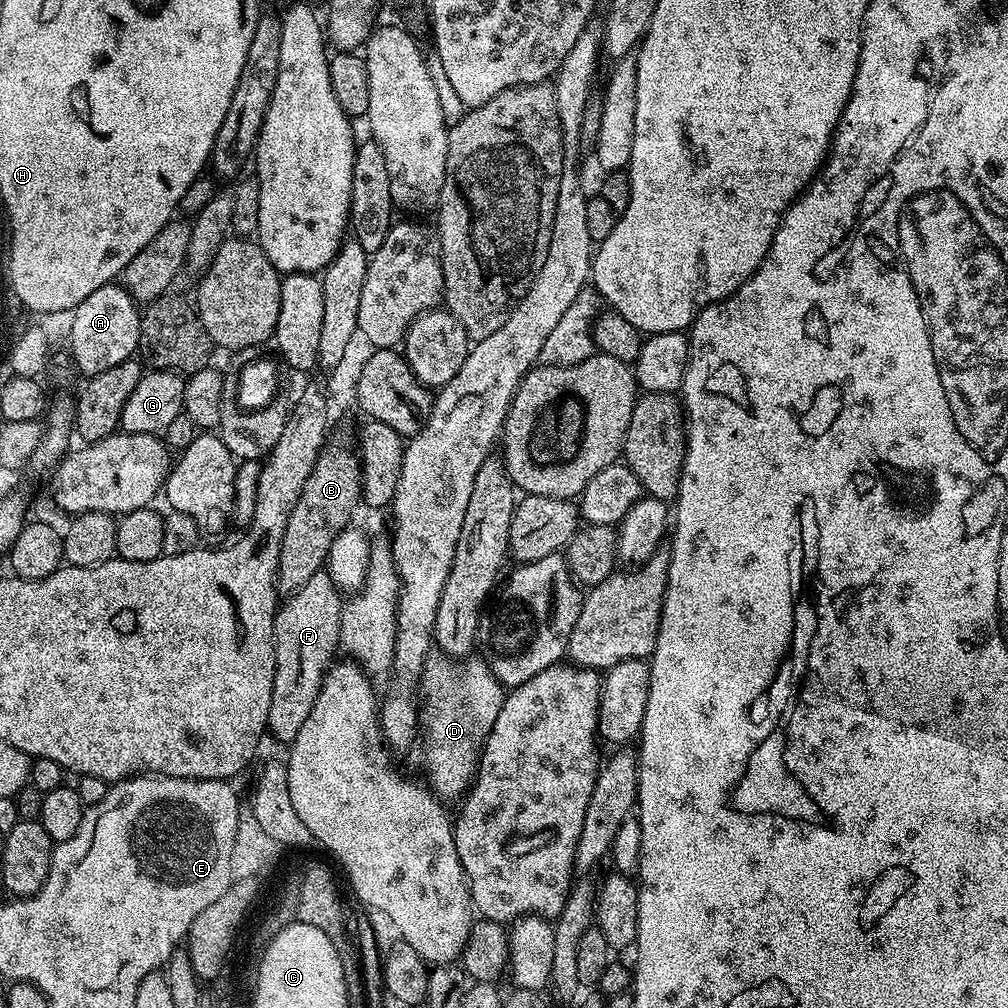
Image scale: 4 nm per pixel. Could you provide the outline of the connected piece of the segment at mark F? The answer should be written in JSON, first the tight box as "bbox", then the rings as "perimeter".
{"bbox":[267,570,341,746],"perimeter":[[[321,570],[302,586],[302,590],[291,593],[288,600],[279,605],[274,622],[274,690],[270,694],[270,714],[267,731],[284,746],[291,745],[302,730],[302,722],[314,710],[318,694],[322,690],[324,676],[333,663],[340,642],[341,589],[337,588],[327,571]]]}

